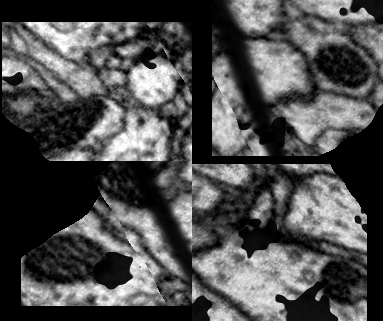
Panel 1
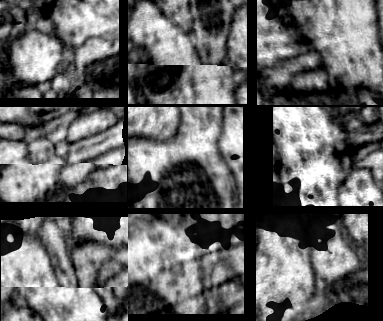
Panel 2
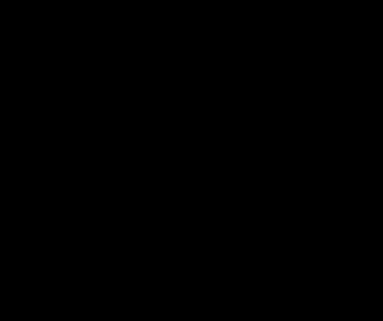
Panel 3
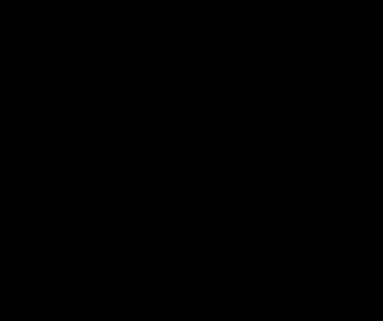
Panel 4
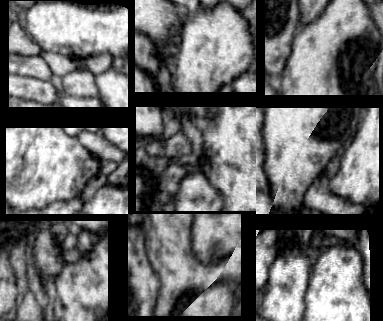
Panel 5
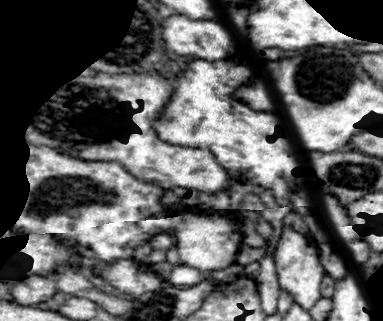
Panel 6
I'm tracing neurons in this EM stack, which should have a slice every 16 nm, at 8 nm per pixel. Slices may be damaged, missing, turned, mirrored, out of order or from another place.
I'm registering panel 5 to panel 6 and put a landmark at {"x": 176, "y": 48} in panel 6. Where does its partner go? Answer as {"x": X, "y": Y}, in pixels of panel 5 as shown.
{"x": 269, "y": 307}

